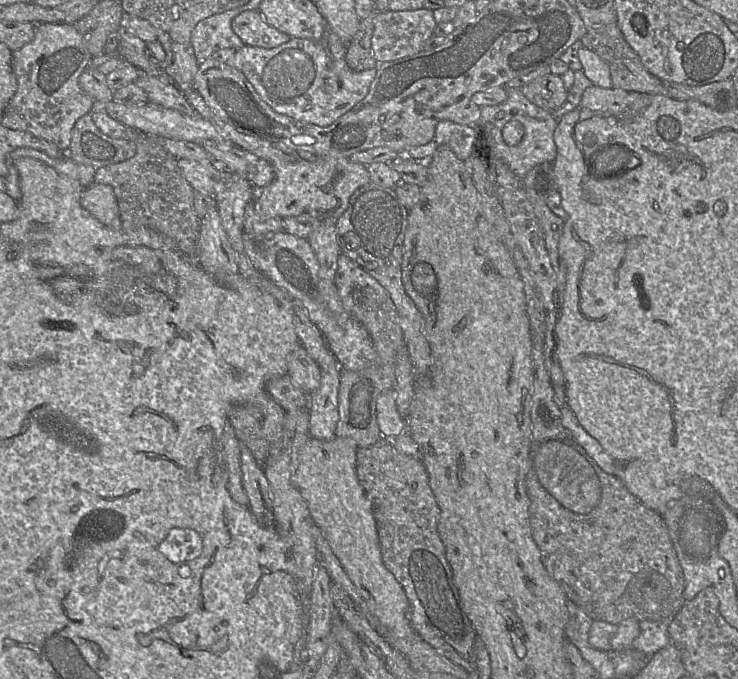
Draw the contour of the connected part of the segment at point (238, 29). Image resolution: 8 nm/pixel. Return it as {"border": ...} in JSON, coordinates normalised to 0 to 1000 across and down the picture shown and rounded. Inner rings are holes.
{"border":[[[350,13],[322,21],[314,29],[313,40],[331,66],[366,72],[393,57],[392,52],[362,35]]]}

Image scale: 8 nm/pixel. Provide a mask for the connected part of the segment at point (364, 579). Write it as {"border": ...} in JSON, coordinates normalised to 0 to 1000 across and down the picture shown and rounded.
{"border":[[[421,642],[405,666],[396,711],[417,744],[423,766],[440,789],[449,810],[458,822],[472,850],[497,888],[501,901],[533,935],[550,944],[569,938],[554,913],[554,885],[546,865],[523,837],[518,825],[509,766],[501,736],[497,733],[482,697],[484,652],[472,644],[454,642],[447,649],[435,649]]]}

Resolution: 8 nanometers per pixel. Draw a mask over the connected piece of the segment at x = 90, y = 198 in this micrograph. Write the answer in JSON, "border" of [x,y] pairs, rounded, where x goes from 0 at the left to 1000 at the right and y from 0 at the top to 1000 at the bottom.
{"border":[[[126,268],[115,275],[110,287],[110,302],[142,333],[163,337],[161,305],[149,272]]]}

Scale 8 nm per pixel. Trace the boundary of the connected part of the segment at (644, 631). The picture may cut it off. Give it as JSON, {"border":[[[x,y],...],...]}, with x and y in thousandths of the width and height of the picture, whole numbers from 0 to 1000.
{"border":[[[873,913],[867,916],[867,932],[854,956],[866,957],[879,966],[902,954],[909,941],[905,934],[907,913]]]}

